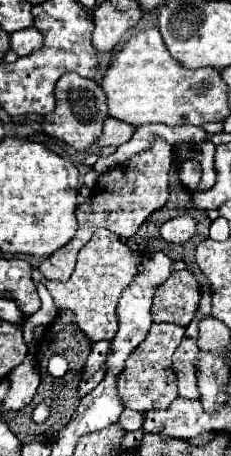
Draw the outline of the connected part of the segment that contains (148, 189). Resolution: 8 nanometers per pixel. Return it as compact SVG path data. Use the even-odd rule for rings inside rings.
M158 139L156 145L152 145L148 151L134 155L120 167L102 173L92 189L92 197L86 203L78 205L76 209L78 231L74 239L40 263L38 269L42 271L42 275L48 281L62 281L62 283L68 281L72 275L72 267L76 263L76 253L90 241L92 233L98 227L106 227L126 239L132 237L138 231L138 227L148 219L148 215L166 203L170 167L172 167L172 147Z

